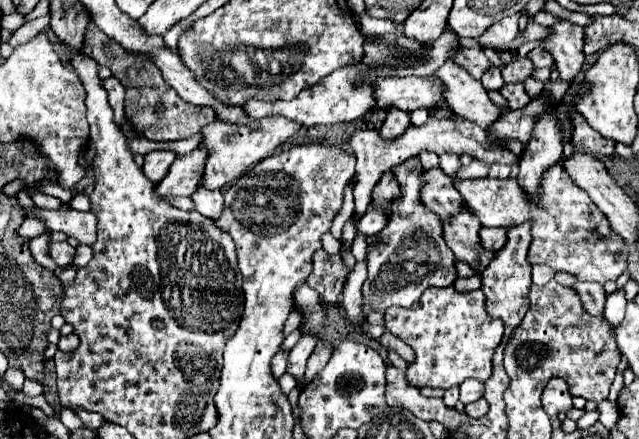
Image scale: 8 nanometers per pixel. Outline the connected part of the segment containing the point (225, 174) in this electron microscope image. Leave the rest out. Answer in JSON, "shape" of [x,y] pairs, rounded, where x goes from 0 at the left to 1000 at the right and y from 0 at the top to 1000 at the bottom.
{"shape":[[[426,264],[426,269],[413,269],[407,278],[407,287],[391,282],[391,287],[379,287],[379,282],[357,282],[347,273],[332,273],[332,282],[322,282],[322,292],[316,292],[313,310],[316,323],[310,328],[310,337],[322,342],[322,374],[319,374],[319,396],[316,396],[316,415],[310,428],[329,428],[329,433],[344,433],[351,419],[369,410],[385,383],[401,378],[404,369],[410,369],[413,360],[419,360],[432,333],[444,328],[460,301],[466,301],[469,287],[457,273],[448,273],[441,264]]]}

